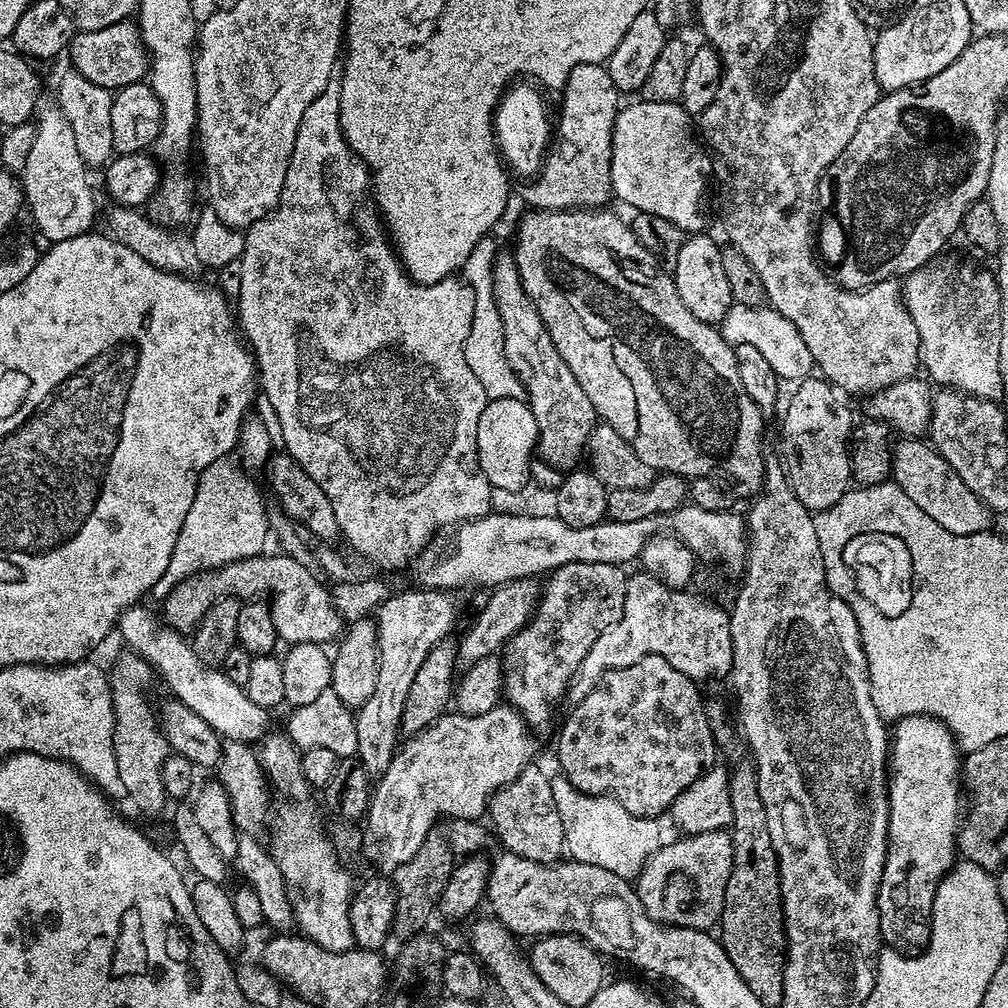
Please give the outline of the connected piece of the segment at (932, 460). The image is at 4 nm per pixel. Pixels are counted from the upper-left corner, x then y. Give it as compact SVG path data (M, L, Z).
M904 438L900 442L900 445L895 445L892 457L891 479L894 483L922 510L926 510L926 514L930 514L938 526L950 530L950 534L965 536L989 531L991 524L988 523L994 519L993 513L977 498L974 490L970 490L970 486L966 486L962 478L954 474L950 462L939 456L927 439Z

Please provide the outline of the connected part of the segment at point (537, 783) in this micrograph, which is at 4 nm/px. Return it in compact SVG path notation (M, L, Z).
M525 770L514 782L497 790L488 799L487 819L492 819L503 847L539 864L555 864L565 855L564 823L558 814L552 789L553 777L544 772Z

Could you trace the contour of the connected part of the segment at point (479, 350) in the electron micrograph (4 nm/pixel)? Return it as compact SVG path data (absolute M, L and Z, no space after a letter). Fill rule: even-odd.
M485 238L470 250L470 258L466 258L462 269L462 279L465 284L474 290L474 322L470 322L470 334L466 334L464 353L466 354L466 366L474 370L474 378L482 382L489 400L498 398L521 399L524 396L524 388L514 370L506 360L504 353L504 331L502 330L502 318L498 314L498 306L494 300L494 274L492 273L492 261L498 255L498 247L492 238Z

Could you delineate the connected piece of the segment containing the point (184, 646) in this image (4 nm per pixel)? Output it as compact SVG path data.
M145 606L128 608L120 616L118 636L129 644L135 655L144 657L164 675L173 697L183 702L200 718L208 722L219 736L232 741L247 744L259 741L268 730L269 711L250 700L243 687L230 681L217 667L208 667L196 656L191 643L174 628L162 626L161 621L152 617L152 612Z

